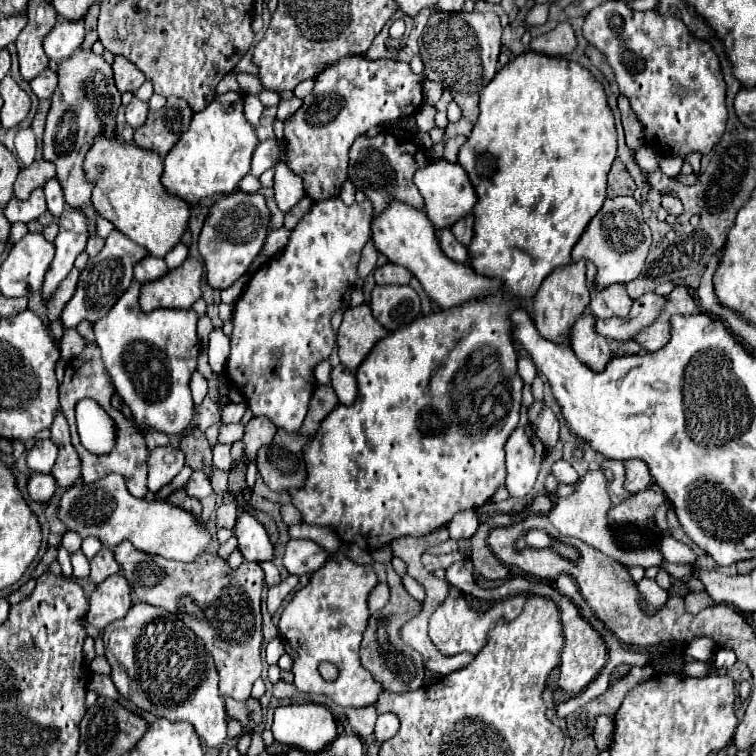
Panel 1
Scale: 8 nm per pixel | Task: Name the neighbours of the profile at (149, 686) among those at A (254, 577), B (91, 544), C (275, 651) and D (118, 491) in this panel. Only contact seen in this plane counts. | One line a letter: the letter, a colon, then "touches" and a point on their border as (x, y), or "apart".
A: touches (196, 635)
B: apart
C: apart
D: apart

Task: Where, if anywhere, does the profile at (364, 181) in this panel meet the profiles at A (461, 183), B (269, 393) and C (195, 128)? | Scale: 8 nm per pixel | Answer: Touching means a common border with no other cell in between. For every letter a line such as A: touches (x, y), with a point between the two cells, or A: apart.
A: touches (418, 188)
B: touches (371, 206)
C: apart

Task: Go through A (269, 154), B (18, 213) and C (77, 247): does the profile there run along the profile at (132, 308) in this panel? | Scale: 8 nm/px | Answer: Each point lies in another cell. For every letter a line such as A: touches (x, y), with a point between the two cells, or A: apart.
A: apart
B: apart
C: apart

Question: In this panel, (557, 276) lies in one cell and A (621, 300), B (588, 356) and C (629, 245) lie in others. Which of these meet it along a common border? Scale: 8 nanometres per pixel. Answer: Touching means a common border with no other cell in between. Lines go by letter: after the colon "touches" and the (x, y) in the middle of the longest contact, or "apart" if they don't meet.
A: touches (586, 286)
B: touches (573, 323)
C: touches (579, 259)

